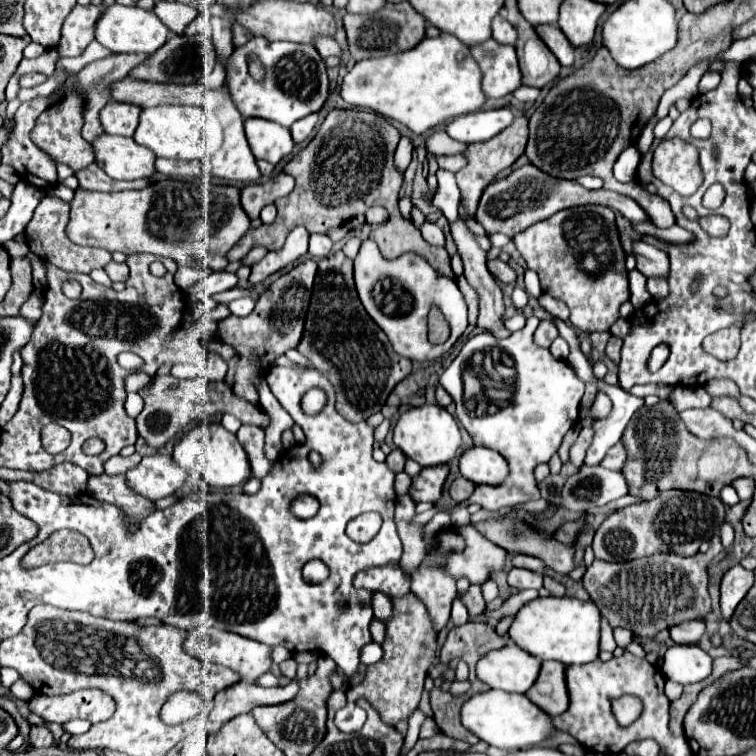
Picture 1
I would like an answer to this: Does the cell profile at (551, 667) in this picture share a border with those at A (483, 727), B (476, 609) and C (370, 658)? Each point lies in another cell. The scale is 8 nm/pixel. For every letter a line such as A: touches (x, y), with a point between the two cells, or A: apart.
A: touches (538, 705)
B: apart
C: apart

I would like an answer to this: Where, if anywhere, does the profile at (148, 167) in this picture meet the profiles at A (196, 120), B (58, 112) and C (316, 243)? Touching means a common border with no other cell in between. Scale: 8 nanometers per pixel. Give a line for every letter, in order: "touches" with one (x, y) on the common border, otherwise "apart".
A: touches (145, 146)
B: touches (93, 151)
C: apart

